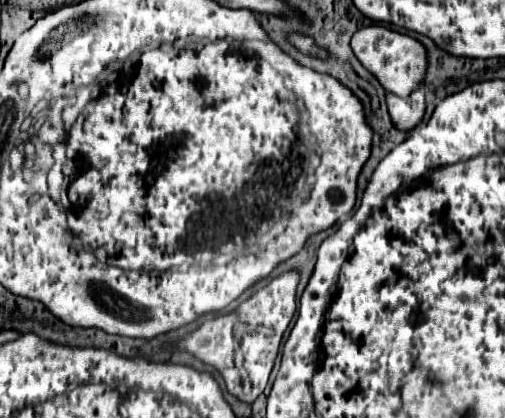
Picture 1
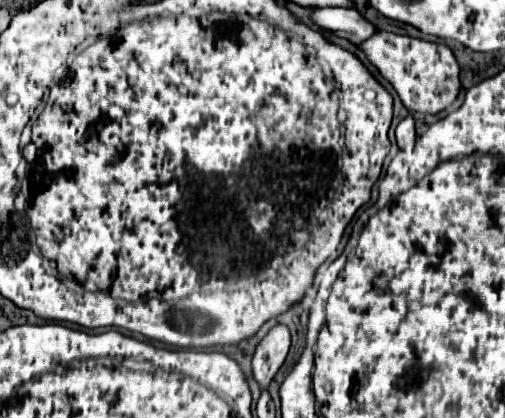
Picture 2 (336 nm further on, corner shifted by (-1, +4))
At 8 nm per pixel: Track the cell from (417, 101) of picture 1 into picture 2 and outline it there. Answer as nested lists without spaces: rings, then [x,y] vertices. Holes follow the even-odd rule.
[[[406,117],[404,121],[400,121],[400,125],[396,127],[396,143],[398,147],[404,149],[412,149],[416,141],[416,133],[414,133],[414,119]]]

